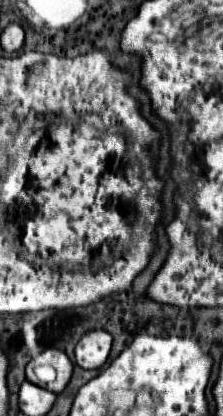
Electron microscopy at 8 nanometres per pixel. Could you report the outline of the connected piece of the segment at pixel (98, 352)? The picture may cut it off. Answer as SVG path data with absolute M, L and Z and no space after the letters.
M107 330L85 332L75 346L75 362L85 370L95 370L105 364L111 352L111 334Z

